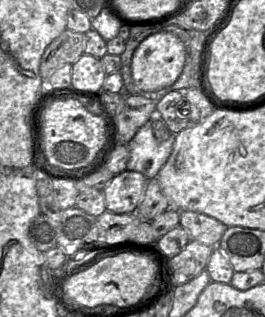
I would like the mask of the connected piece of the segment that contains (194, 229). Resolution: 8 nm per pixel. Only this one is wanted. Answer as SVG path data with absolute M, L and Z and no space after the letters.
M180 211L180 225L186 229L190 239L211 247L217 247L227 226L206 214Z

